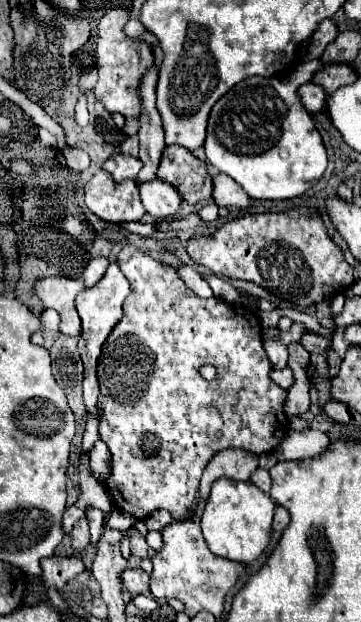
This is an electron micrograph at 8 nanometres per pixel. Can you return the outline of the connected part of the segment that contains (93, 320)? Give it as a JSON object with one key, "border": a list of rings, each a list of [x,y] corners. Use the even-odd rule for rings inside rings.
{"border":[[[112,262],[106,270],[106,274],[102,276],[102,280],[90,288],[86,288],[84,292],[80,292],[76,296],[76,310],[82,318],[82,334],[78,340],[78,352],[84,364],[84,404],[86,404],[86,412],[92,414],[94,418],[98,418],[98,378],[96,378],[96,364],[98,364],[98,356],[100,356],[100,348],[106,342],[106,338],[110,336],[112,328],[122,320],[122,302],[126,300],[130,292],[130,284],[126,280],[126,276],[120,272],[118,264]]]}

